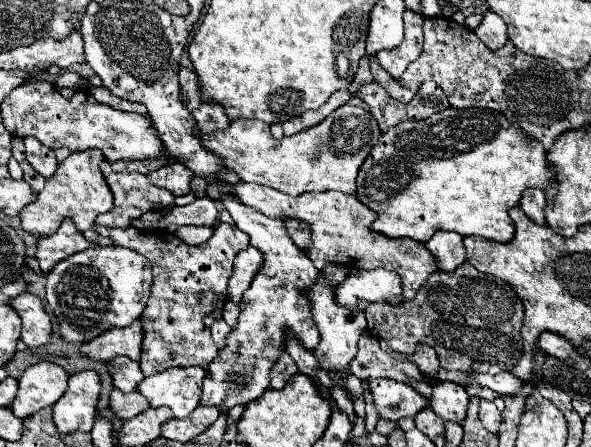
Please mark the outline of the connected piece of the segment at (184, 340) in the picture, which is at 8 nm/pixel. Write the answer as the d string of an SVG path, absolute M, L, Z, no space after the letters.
M217 223L209 241L201 245L187 245L175 233L167 231L139 231L135 227L95 227L95 231L113 239L115 245L129 247L145 255L153 267L151 297L141 315L145 323L145 339L139 359L141 371L145 375L155 375L171 367L187 365L201 365L207 369L219 353L211 337L211 325L223 317L233 261L237 253L249 245L249 235L241 233L235 225Z

